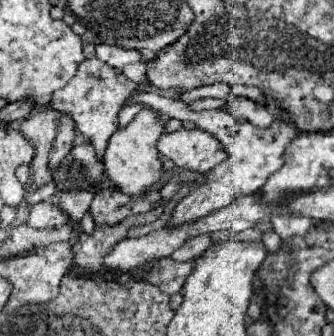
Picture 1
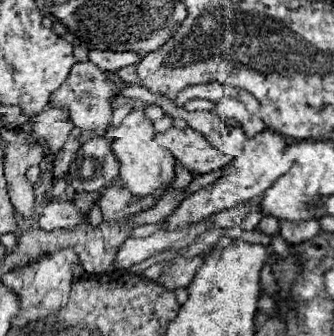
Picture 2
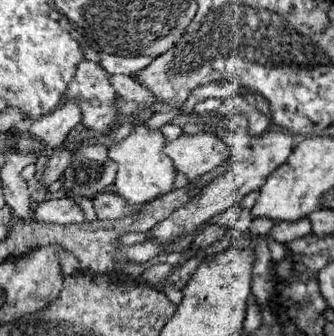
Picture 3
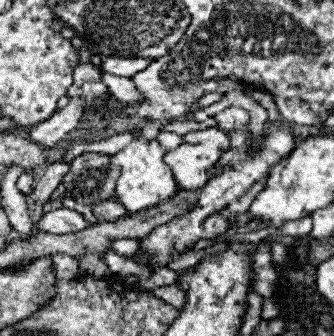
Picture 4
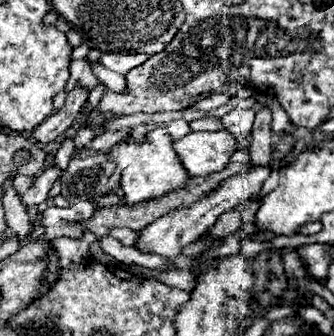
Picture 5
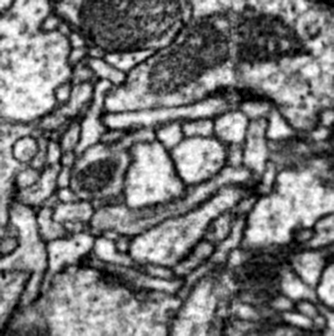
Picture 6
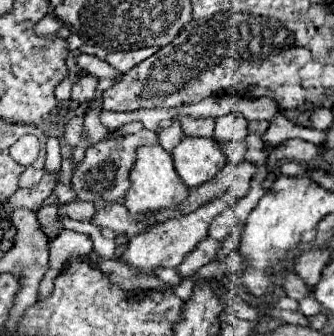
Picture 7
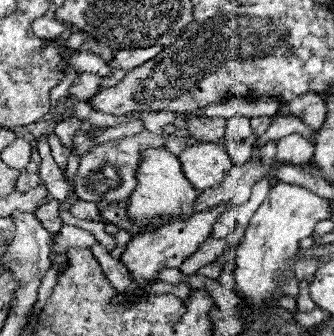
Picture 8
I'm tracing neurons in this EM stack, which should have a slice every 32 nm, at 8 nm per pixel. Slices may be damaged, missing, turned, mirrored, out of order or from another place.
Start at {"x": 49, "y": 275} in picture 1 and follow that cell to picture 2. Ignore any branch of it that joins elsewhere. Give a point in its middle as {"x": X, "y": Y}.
{"x": 43, "y": 290}

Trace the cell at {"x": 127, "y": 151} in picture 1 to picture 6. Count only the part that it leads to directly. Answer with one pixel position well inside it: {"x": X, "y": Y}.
{"x": 150, "y": 182}

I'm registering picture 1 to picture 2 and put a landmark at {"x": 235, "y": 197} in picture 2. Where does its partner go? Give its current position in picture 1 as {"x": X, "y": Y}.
{"x": 228, "y": 198}

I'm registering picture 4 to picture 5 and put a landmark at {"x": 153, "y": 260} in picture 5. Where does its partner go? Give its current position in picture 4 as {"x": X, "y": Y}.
{"x": 147, "y": 274}

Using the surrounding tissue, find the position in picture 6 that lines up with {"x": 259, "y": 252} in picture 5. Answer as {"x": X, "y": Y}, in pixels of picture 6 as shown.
{"x": 249, "y": 260}

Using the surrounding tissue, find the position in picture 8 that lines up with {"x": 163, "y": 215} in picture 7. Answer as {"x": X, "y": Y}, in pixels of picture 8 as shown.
{"x": 168, "y": 213}

